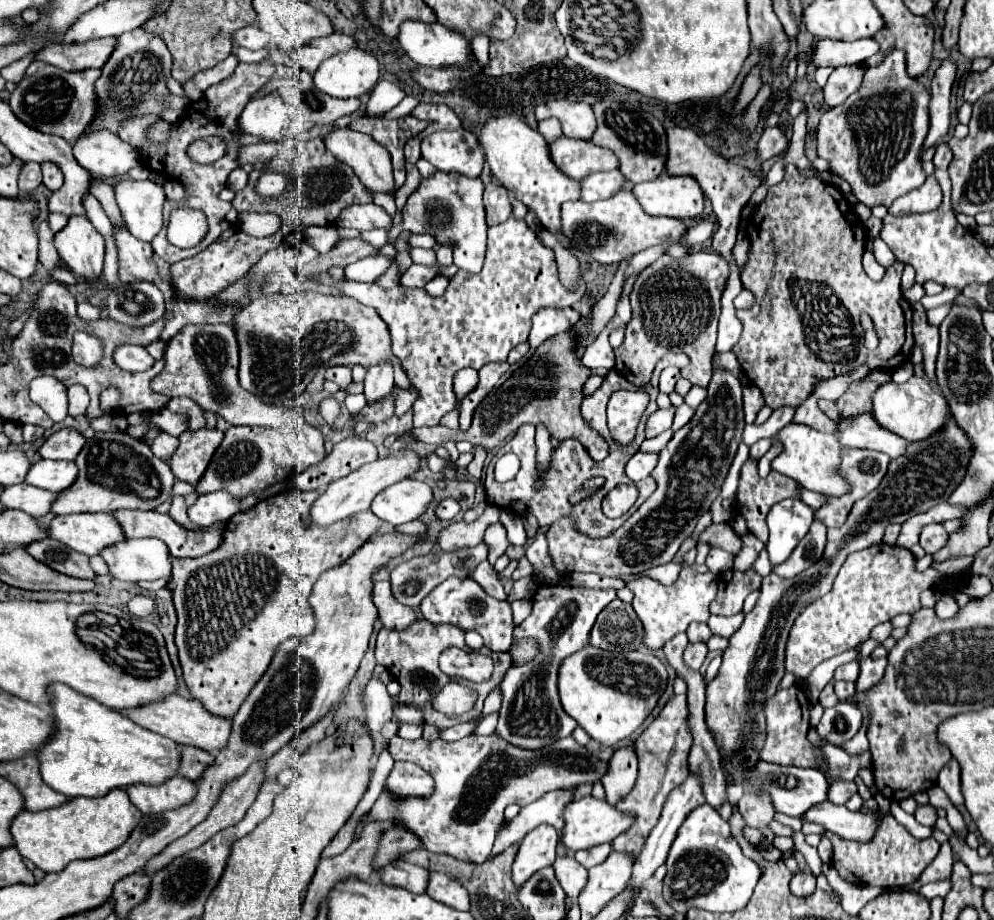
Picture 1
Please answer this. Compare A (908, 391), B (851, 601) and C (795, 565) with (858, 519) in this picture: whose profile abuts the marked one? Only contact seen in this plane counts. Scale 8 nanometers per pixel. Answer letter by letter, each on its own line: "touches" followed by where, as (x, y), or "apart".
A: touches (932, 435)
B: touches (818, 598)
C: touches (809, 567)

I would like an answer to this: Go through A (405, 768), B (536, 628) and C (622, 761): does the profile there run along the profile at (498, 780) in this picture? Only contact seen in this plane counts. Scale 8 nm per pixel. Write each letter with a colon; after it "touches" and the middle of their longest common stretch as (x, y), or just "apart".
A: touches (423, 770)
B: touches (528, 748)
C: touches (606, 769)

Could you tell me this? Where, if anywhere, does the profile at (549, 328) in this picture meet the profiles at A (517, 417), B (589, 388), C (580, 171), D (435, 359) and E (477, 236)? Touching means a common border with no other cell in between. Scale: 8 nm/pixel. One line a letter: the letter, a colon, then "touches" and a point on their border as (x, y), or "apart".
A: touches (551, 337)
B: apart
C: apart
D: touches (538, 310)
E: apart

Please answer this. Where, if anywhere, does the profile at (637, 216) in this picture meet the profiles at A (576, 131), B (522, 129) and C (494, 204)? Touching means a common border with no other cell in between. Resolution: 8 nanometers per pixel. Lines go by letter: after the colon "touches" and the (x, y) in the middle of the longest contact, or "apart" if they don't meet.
A: apart
B: touches (560, 213)
C: apart

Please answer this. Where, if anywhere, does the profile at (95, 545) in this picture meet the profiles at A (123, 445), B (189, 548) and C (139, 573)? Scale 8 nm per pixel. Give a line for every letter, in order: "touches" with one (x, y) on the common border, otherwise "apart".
A: touches (84, 512)
B: touches (120, 524)
C: touches (113, 544)

